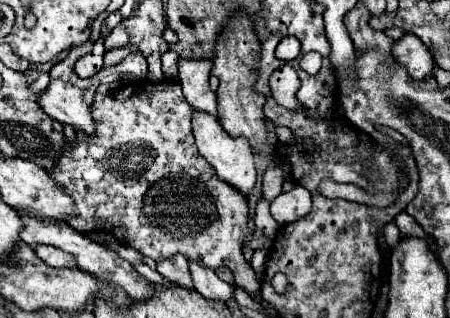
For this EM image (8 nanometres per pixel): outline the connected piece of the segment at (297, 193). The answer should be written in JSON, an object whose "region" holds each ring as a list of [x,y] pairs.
{"region":[[[294,186],[290,192],[282,192],[280,196],[276,196],[270,204],[270,214],[274,216],[274,220],[284,226],[290,224],[298,218],[302,218],[312,206],[312,198],[310,192],[304,186]]]}

